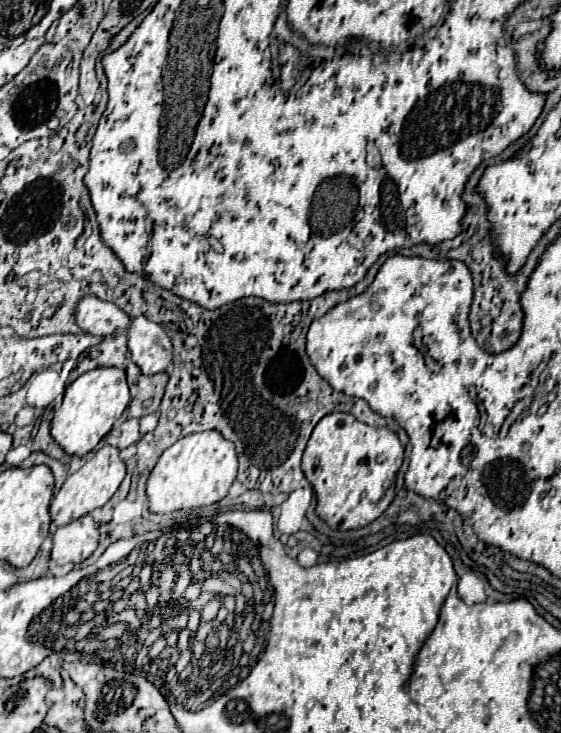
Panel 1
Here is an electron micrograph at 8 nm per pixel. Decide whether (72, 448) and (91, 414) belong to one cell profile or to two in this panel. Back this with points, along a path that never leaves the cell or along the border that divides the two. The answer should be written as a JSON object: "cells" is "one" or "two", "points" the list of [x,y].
{"cells":"one","points":[[76,429]]}

